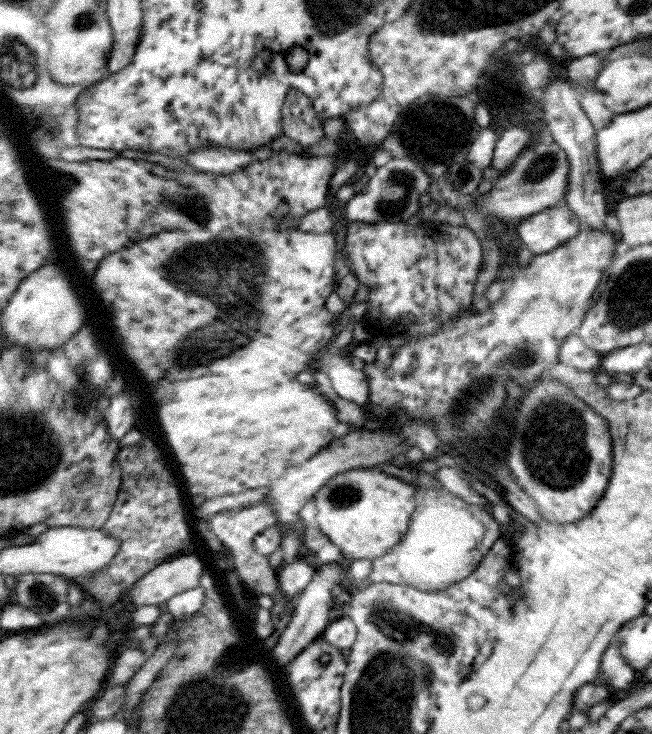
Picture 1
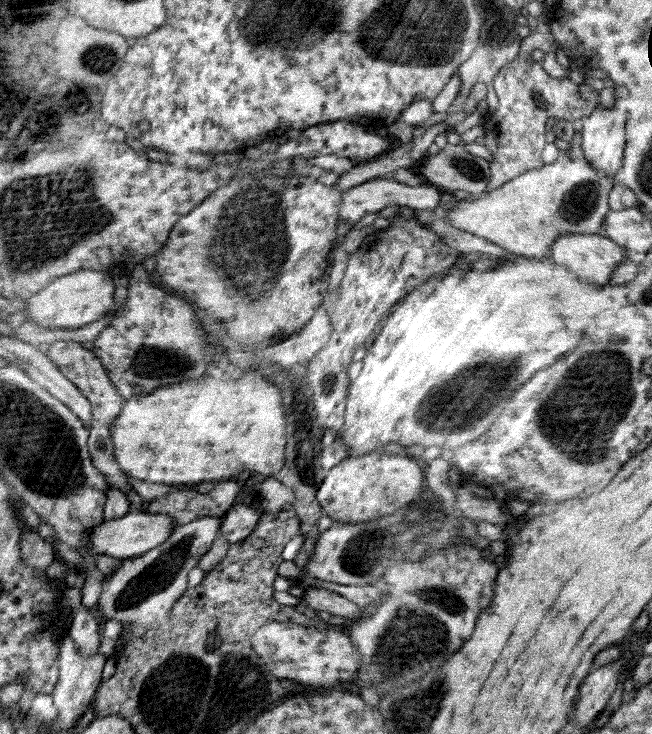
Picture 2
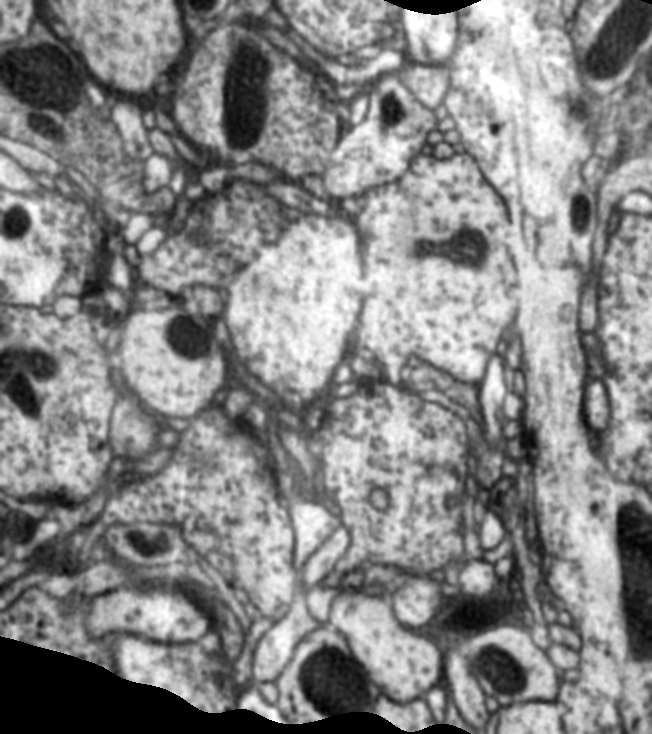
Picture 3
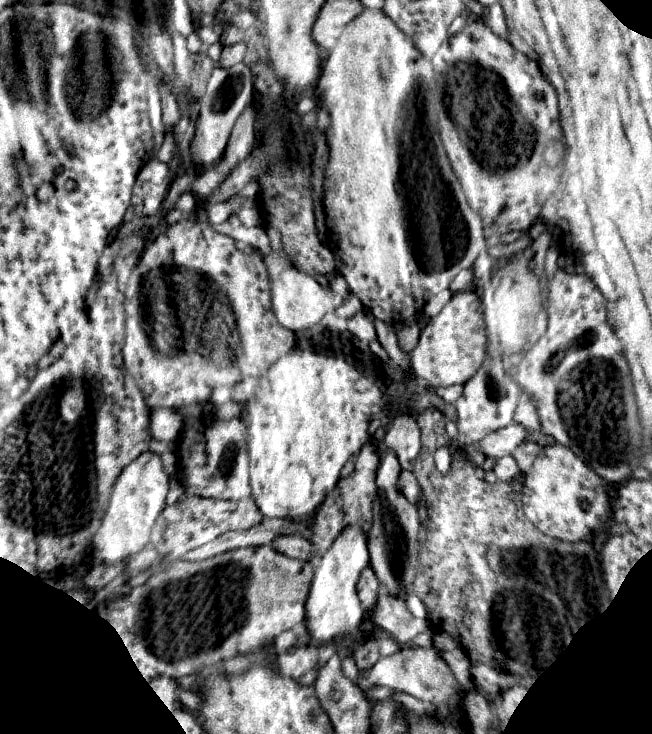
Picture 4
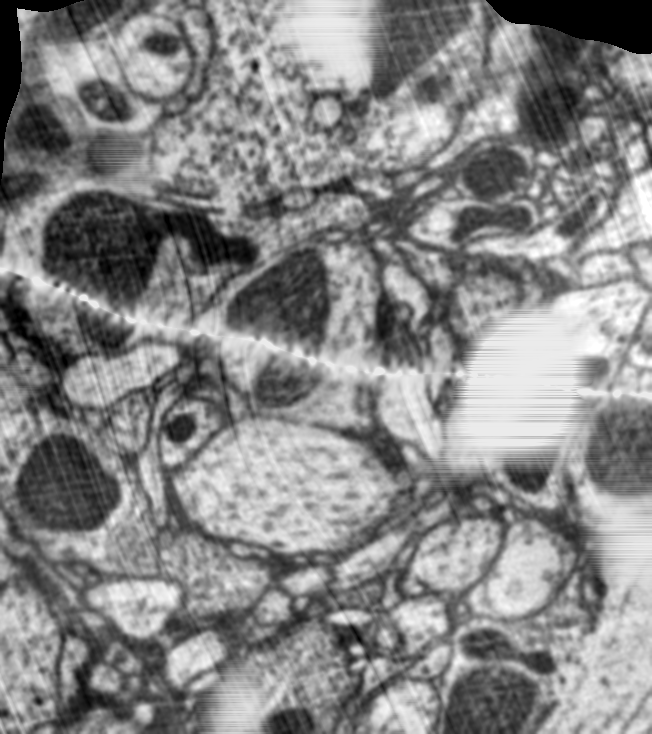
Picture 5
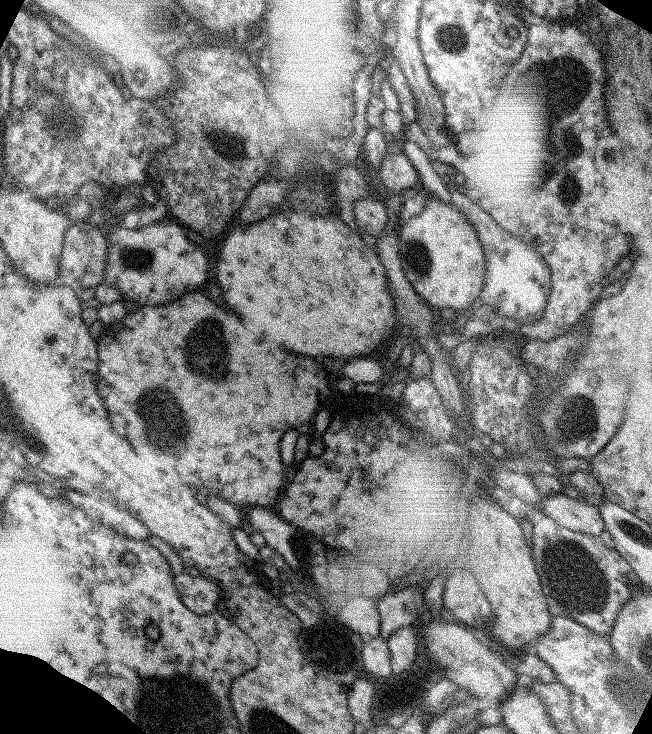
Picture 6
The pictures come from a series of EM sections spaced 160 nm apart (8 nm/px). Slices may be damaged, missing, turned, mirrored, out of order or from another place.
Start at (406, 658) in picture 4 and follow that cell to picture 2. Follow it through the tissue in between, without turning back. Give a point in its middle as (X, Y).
(81, 679)

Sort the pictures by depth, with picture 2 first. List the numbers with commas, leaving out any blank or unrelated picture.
2, 4, 5, 1, 6, 3

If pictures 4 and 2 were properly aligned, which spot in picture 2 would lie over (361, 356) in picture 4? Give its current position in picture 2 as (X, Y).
(304, 430)

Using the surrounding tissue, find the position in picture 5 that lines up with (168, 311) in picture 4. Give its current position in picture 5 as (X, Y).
(287, 293)

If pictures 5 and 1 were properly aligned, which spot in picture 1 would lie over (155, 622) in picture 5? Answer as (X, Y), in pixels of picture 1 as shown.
(103, 566)

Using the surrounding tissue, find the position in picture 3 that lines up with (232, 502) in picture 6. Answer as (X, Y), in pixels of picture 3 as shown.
(499, 370)

